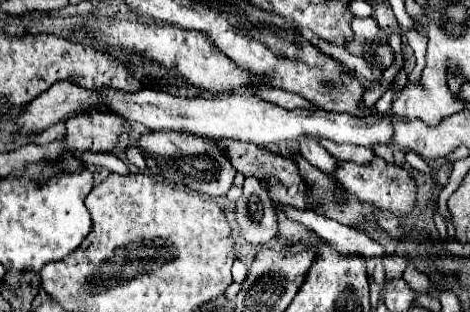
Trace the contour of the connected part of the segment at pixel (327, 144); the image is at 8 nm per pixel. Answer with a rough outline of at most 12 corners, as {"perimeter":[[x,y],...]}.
{"perimeter":[[329,139],[319,143],[335,159],[369,163],[373,151],[359,145],[337,145]]}

